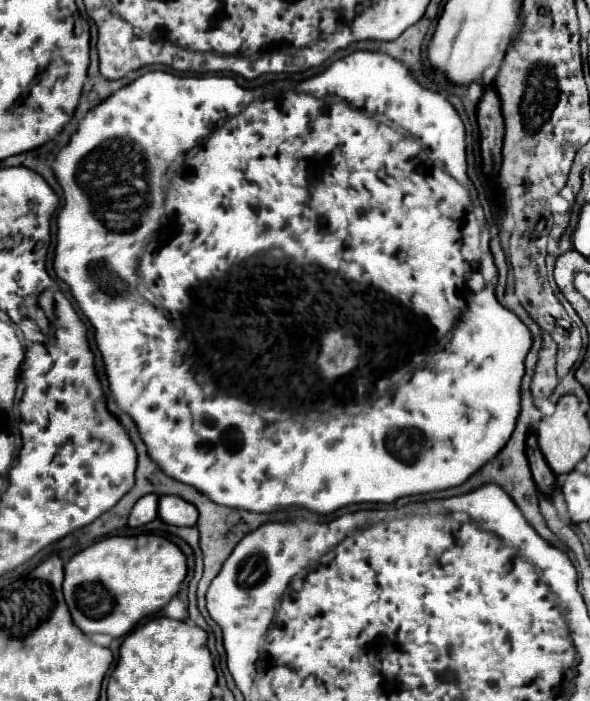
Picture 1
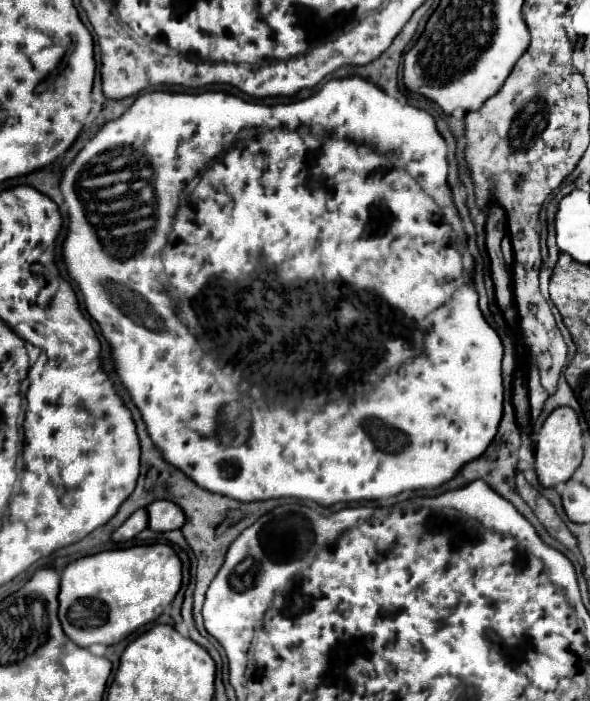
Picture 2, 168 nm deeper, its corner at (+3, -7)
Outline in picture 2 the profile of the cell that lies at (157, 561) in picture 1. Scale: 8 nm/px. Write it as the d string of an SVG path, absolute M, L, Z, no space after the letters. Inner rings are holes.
M148 544L148 546L132 546L122 550L104 550L92 556L78 558L70 562L62 572L60 584L60 610L58 618L66 636L82 648L90 644L102 642L106 646L118 644L128 638L140 626L156 620L168 604L172 604L176 592L182 584L182 562L176 552L168 544Z

